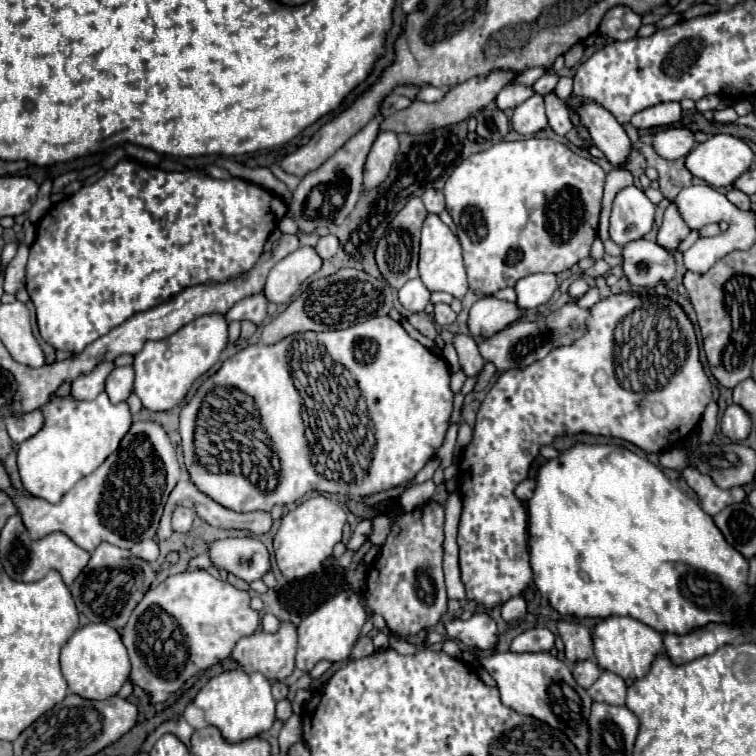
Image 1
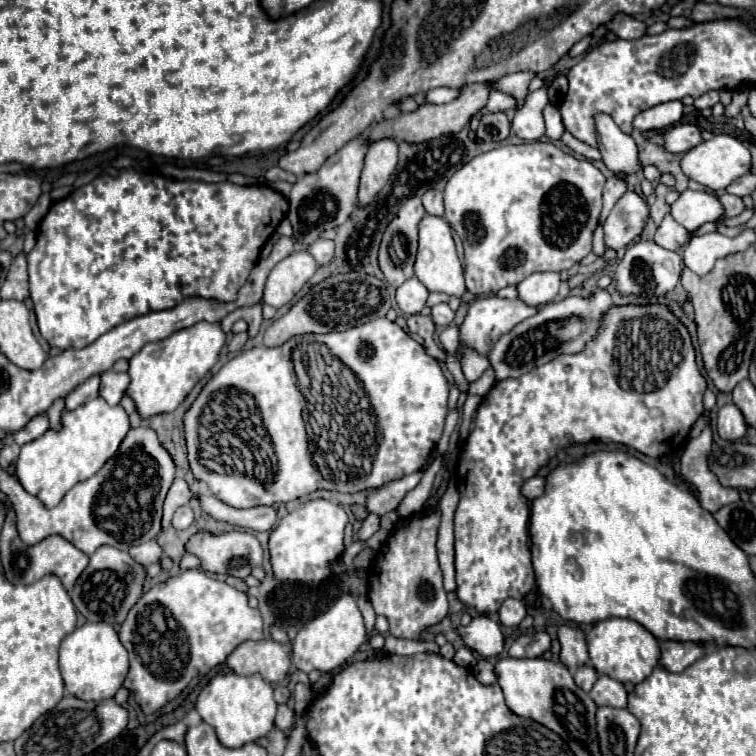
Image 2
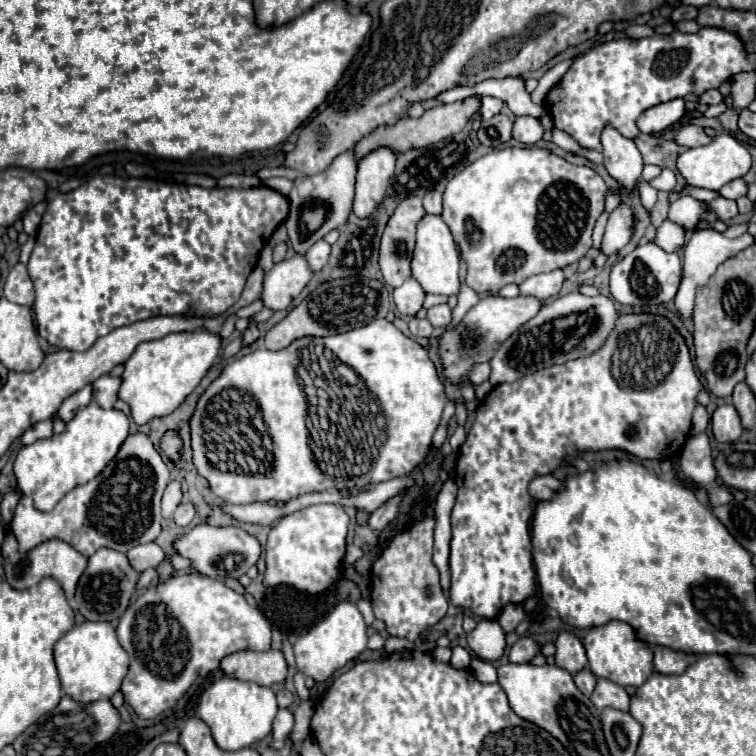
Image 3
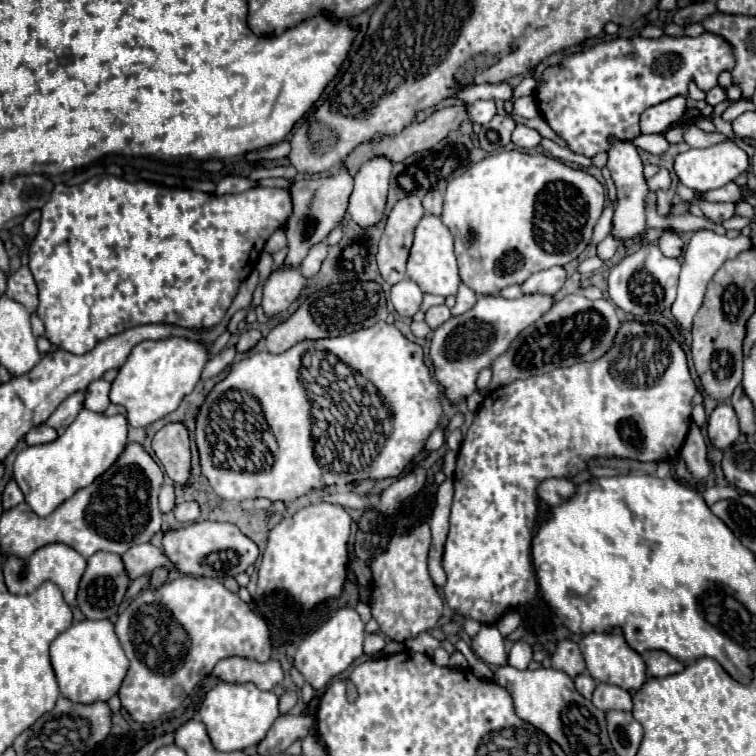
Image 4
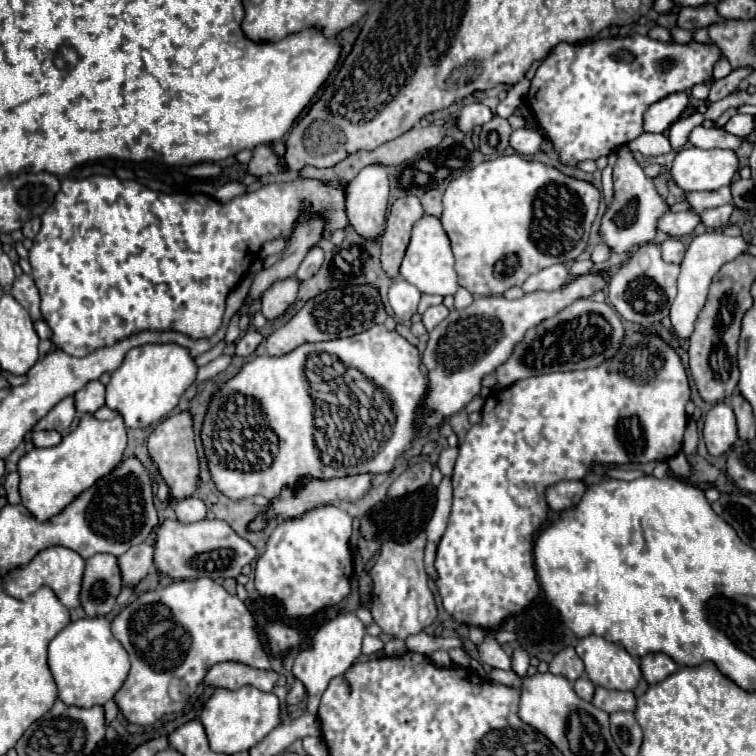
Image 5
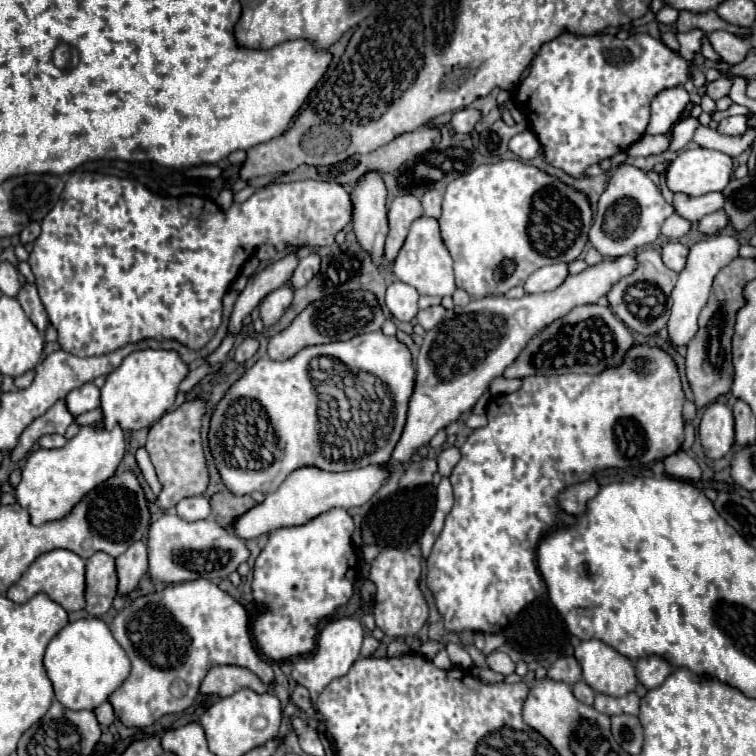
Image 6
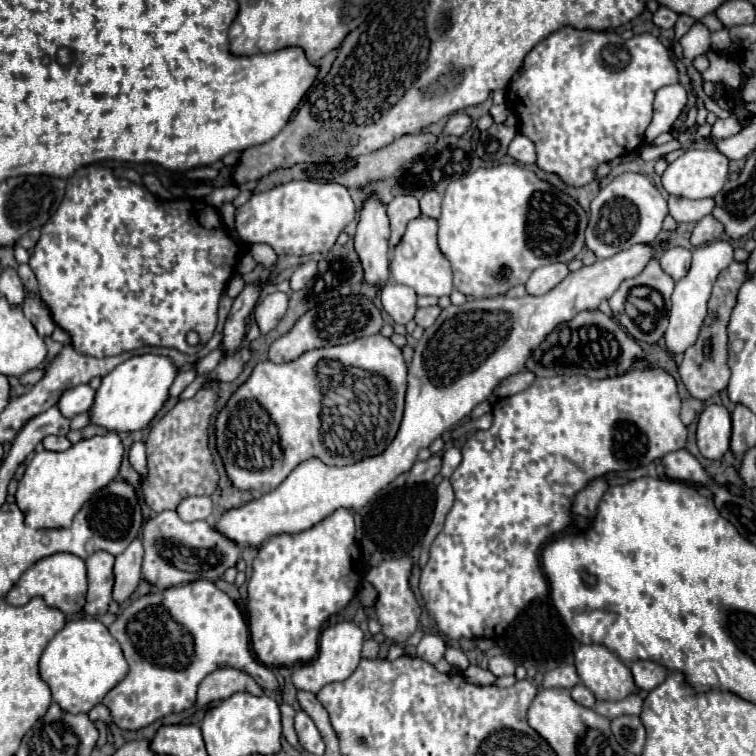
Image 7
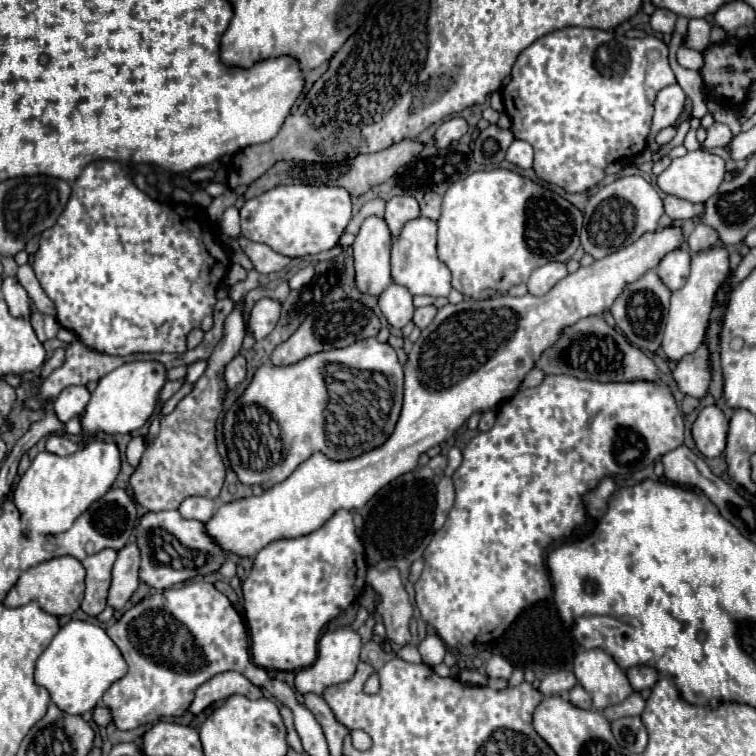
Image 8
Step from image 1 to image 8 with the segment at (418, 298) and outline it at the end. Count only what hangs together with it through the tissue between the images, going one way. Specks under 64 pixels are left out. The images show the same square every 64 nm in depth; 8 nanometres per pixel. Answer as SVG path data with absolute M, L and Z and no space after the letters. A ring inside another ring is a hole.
M390 284L380 294L380 310L390 326L404 328L414 316L412 294L408 292L408 288L400 288L400 284Z

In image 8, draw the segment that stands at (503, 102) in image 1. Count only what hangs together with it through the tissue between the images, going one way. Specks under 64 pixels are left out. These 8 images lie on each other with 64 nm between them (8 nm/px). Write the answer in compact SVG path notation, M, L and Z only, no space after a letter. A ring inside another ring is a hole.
M456 116L456 118L450 118L450 120L442 122L436 130L436 136L434 136L436 146L438 148L448 148L448 144L452 140L462 138L466 134L466 130L468 130L468 122L462 116Z

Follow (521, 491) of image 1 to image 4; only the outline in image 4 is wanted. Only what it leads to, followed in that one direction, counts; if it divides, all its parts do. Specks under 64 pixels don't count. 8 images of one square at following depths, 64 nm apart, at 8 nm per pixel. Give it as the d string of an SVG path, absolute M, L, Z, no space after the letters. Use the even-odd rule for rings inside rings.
M546 478L538 484L538 496L544 504L556 506L574 494L574 484L566 478Z

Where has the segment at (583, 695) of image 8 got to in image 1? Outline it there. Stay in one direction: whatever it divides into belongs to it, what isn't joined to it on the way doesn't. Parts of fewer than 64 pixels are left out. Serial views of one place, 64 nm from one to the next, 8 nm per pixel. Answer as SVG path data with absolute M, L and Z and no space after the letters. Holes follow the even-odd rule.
M578 660L572 664L572 674L582 688L590 688L592 682L600 676L600 666L594 660Z

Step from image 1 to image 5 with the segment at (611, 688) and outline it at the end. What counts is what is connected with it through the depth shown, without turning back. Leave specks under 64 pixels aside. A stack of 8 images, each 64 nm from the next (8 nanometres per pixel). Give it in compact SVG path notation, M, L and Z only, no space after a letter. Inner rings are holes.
M602 686L596 688L592 704L608 714L618 712L618 710L628 710L634 712L636 708L636 696L632 692L620 692L620 690L606 690Z

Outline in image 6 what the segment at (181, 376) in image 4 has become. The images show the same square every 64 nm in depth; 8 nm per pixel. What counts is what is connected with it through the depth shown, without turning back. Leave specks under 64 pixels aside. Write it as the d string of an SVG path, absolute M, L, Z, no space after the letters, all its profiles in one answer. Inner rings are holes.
M136 350L130 352L122 364L106 378L102 386L102 410L104 424L112 428L118 422L124 430L140 430L152 426L164 412L168 412L176 400L180 382L188 376L188 364L172 350Z

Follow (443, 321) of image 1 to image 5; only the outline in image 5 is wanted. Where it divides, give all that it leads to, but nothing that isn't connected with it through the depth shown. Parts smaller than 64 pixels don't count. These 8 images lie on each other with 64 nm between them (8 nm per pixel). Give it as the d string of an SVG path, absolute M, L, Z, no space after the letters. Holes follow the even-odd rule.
M440 304L440 306L432 306L432 308L428 308L424 314L422 314L422 322L424 322L424 326L426 326L426 330L430 332L432 328L436 328L446 316L448 316L448 308L444 306L444 304Z

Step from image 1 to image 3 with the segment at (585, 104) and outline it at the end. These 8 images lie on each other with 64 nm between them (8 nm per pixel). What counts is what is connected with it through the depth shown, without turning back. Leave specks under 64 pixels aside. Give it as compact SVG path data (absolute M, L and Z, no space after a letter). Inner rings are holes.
M610 124L604 126L600 140L602 140L602 156L606 170L610 172L612 178L616 178L616 182L622 188L632 190L642 174L642 156L634 140L624 138Z

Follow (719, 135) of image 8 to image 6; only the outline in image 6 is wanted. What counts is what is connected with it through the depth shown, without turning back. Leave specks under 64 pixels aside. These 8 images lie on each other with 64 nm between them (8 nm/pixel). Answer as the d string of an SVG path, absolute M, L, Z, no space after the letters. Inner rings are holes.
M748 116L724 118L718 126L718 132L722 132L722 134L744 134L746 130L748 130Z

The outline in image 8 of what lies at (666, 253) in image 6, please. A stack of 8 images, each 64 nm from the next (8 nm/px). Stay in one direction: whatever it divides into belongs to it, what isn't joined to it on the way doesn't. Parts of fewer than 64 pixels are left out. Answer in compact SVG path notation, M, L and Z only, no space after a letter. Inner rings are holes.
M678 248L678 250L668 252L668 254L660 260L656 272L660 274L660 278L664 280L664 284L666 284L670 290L678 290L678 288L684 286L684 280L688 278L690 258L692 258L692 256L690 256L686 250Z

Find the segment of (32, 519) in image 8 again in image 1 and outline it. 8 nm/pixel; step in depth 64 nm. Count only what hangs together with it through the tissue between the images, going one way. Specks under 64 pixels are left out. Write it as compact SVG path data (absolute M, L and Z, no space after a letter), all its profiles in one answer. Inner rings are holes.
M102 392L94 400L74 400L72 396L50 396L42 406L44 428L18 446L18 472L24 488L38 498L52 504L60 502L64 494L84 476L92 474L112 452L132 424L126 402L112 404Z

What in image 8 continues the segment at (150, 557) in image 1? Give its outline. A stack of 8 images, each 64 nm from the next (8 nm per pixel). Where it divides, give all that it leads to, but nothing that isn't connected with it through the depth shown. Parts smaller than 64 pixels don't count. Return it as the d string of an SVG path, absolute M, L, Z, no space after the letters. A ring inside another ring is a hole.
M132 542L118 552L112 570L108 604L114 610L122 610L130 596L134 594L134 590L138 588L138 568L140 568L140 548L136 546L136 542Z

